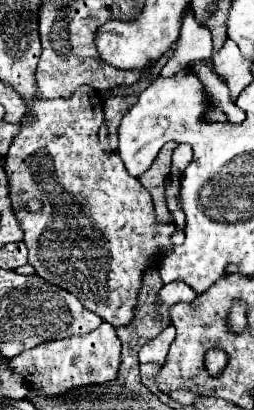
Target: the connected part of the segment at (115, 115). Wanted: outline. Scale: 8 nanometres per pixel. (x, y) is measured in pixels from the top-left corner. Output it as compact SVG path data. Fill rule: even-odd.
M115 96L115 98L107 98L103 102L103 112L105 112L105 120L109 124L109 140L111 140L111 144L115 144L115 140L117 140L117 130L119 130L119 124L121 124L123 114L135 102L137 102L137 98L127 98L127 96L125 98Z

